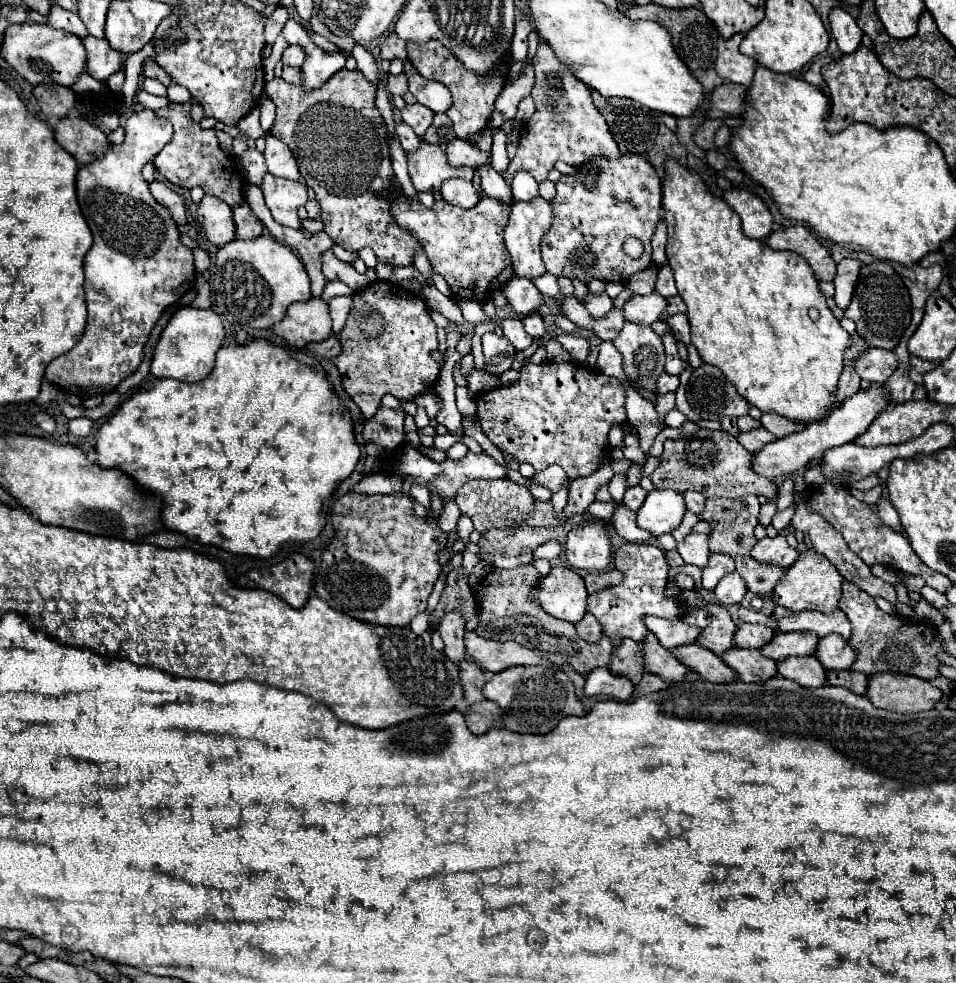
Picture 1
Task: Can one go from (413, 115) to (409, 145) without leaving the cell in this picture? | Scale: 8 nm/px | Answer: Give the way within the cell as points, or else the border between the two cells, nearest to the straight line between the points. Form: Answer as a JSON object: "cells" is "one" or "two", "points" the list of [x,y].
{"cells":"two","points":[[403,120],[404,123],[407,123],[414,130],[414,133],[416,133],[416,135],[421,139]]}

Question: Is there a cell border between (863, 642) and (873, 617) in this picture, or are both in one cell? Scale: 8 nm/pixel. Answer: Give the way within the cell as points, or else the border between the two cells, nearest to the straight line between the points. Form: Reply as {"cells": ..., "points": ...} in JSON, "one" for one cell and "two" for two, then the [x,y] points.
{"cells":"one","points":[[860,629]]}

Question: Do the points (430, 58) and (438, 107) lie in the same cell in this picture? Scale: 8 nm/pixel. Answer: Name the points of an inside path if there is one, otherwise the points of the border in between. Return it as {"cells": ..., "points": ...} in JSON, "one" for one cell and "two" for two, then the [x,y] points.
{"cells":"two","points":[[407,60],[412,62],[416,71],[424,79],[440,82],[450,90],[453,103],[446,112]]}

